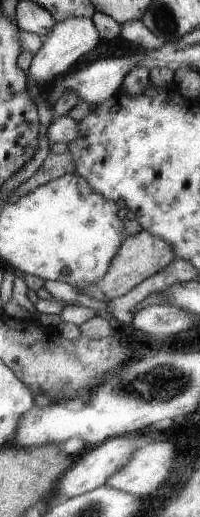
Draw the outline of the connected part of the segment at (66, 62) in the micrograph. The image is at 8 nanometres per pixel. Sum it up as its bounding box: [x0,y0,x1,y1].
[27,16,101,90]

